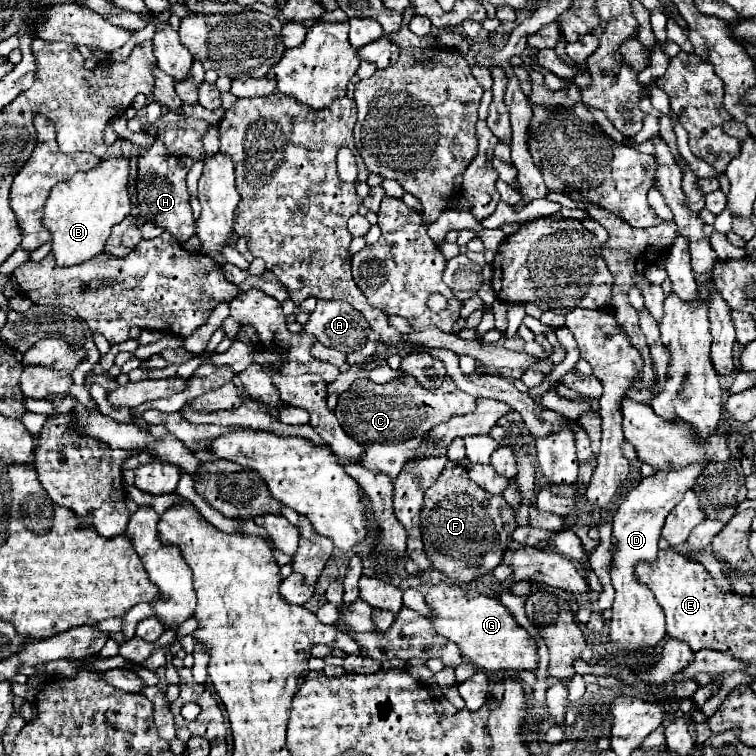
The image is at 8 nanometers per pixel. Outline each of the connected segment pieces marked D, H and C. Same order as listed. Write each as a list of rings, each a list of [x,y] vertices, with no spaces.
[[[692,464],[682,470],[660,470],[656,474],[646,476],[640,484],[624,498],[620,508],[612,518],[612,536],[616,538],[614,554],[612,554],[612,586],[616,590],[614,606],[612,606],[612,620],[610,620],[610,640],[614,642],[614,652],[634,654],[640,648],[654,648],[666,634],[664,616],[660,604],[654,600],[652,590],[636,578],[636,564],[640,562],[654,562],[658,558],[658,538],[668,512],[682,500],[684,492],[694,486],[698,474],[706,464]]]
[[[154,138],[152,146],[140,148],[138,156],[138,180],[136,180],[136,218],[146,224],[152,222],[162,230],[170,232],[180,244],[194,236],[194,216],[188,204],[188,190],[186,190],[186,174],[192,166],[190,156],[174,156],[170,154],[160,138]]]
[[[400,374],[398,378],[386,382],[386,384],[374,384],[372,380],[368,378],[358,378],[354,380],[354,384],[350,386],[348,392],[344,392],[340,398],[338,398],[338,406],[336,406],[336,416],[342,424],[342,428],[362,446],[366,444],[394,444],[398,440],[408,440],[408,438],[414,438],[414,436],[422,436],[426,434],[430,428],[438,426],[440,422],[448,420],[450,416],[462,416],[462,414],[470,414],[474,412],[474,406],[476,406],[476,400],[462,392],[450,376],[444,378],[442,386],[440,388],[424,388],[418,380],[414,380],[412,376],[408,374]]]

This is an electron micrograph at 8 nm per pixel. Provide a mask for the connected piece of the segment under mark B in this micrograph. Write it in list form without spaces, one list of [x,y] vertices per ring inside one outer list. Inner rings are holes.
[[[112,154],[88,172],[78,172],[70,180],[52,188],[44,206],[44,228],[52,234],[52,256],[58,266],[74,266],[104,250],[104,244],[112,232],[112,226],[122,222],[130,214],[128,182],[128,158],[124,154]]]

